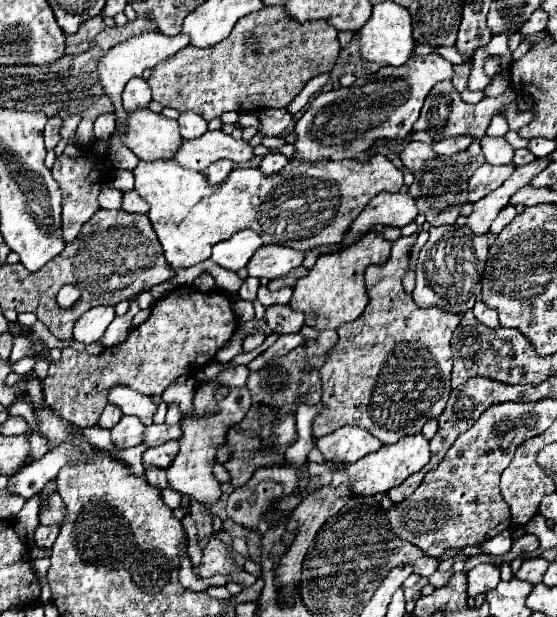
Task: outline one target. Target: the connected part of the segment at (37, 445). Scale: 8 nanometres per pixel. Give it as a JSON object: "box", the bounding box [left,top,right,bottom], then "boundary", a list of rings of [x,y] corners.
{"box":[23,432,47,466],"boundary":[[[31,432],[31,434],[29,434],[29,444],[31,444],[31,448],[29,448],[29,456],[27,456],[27,460],[25,460],[23,466],[27,466],[29,462],[35,462],[35,460],[41,458],[43,454],[47,454],[45,438],[41,438],[37,432]]]}

